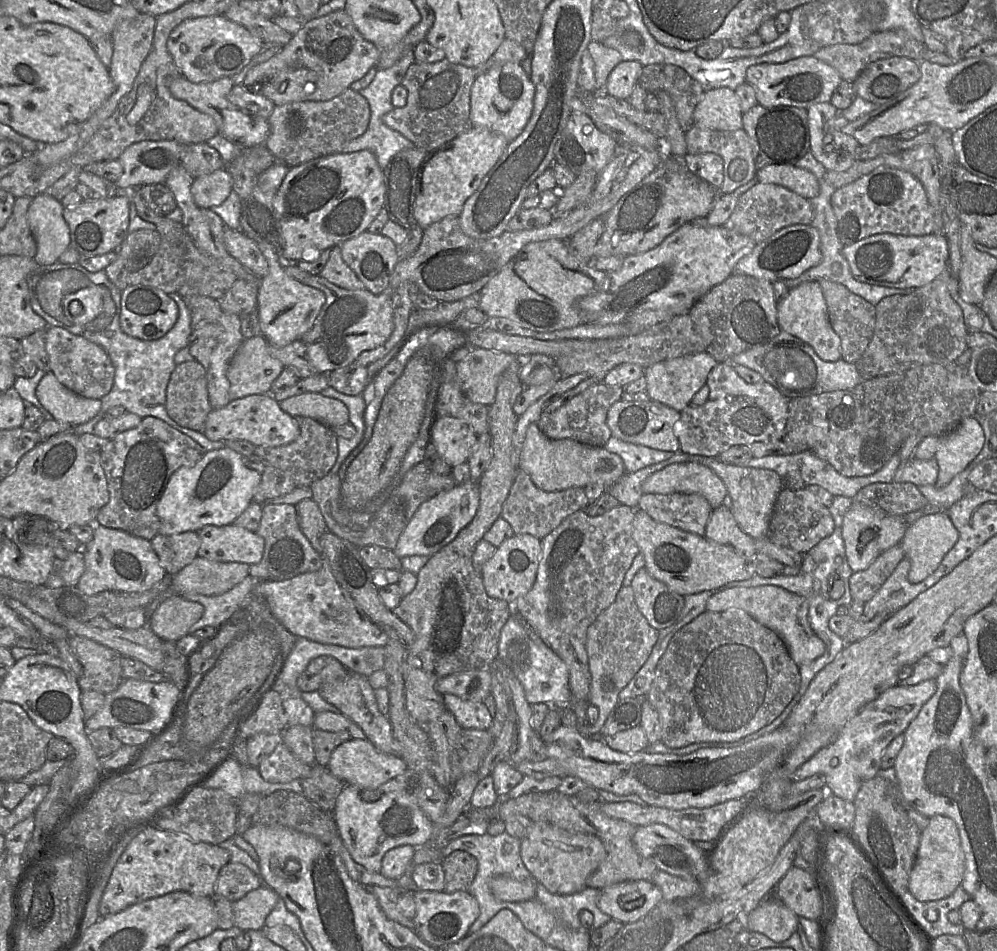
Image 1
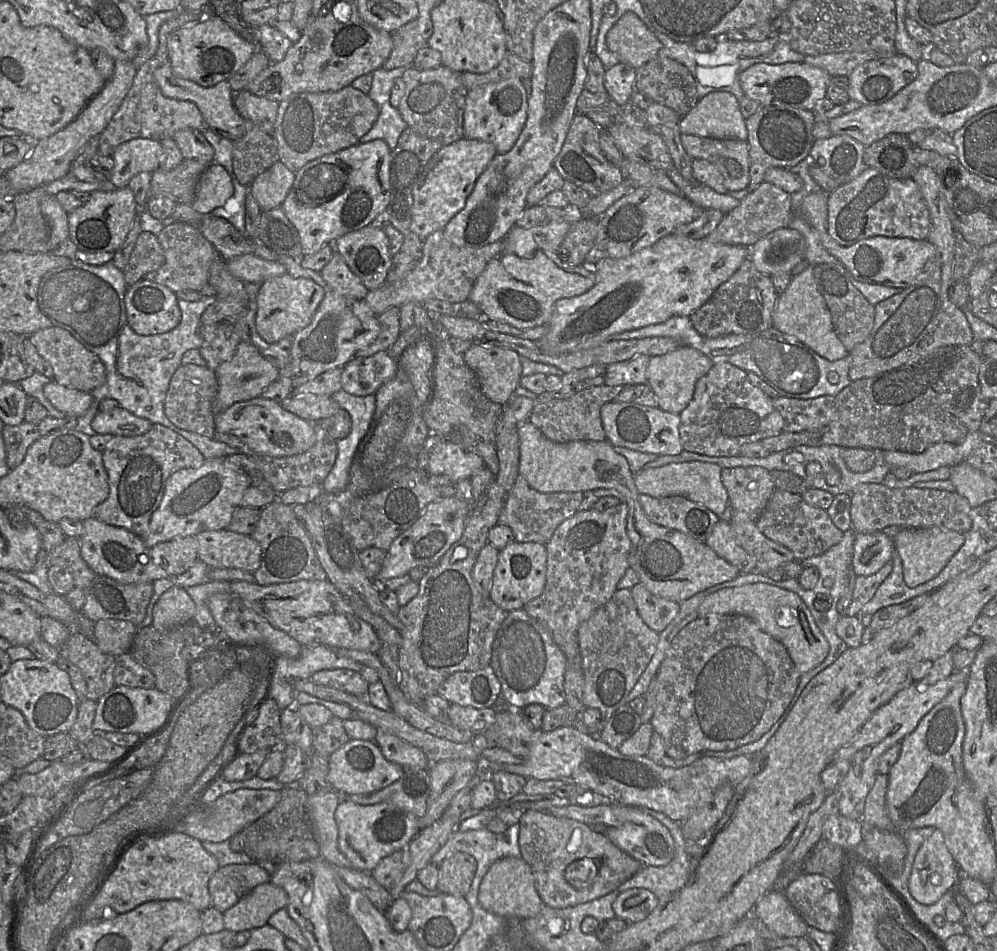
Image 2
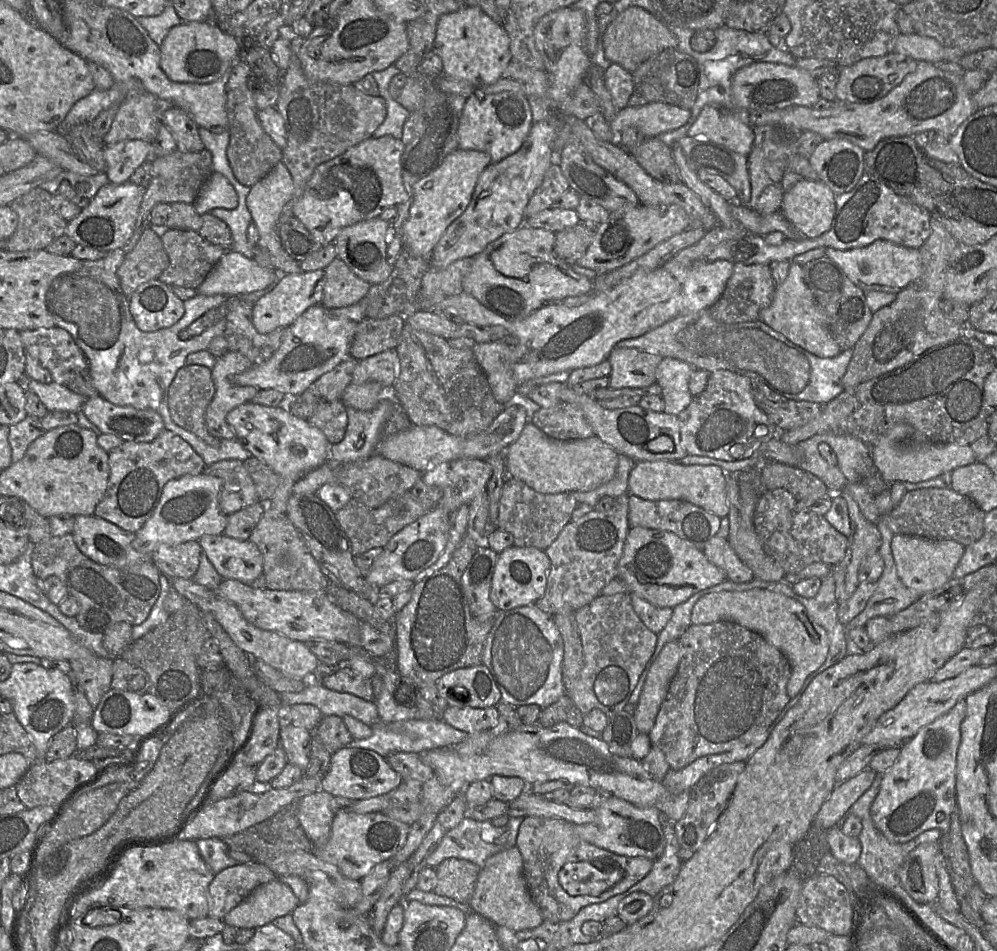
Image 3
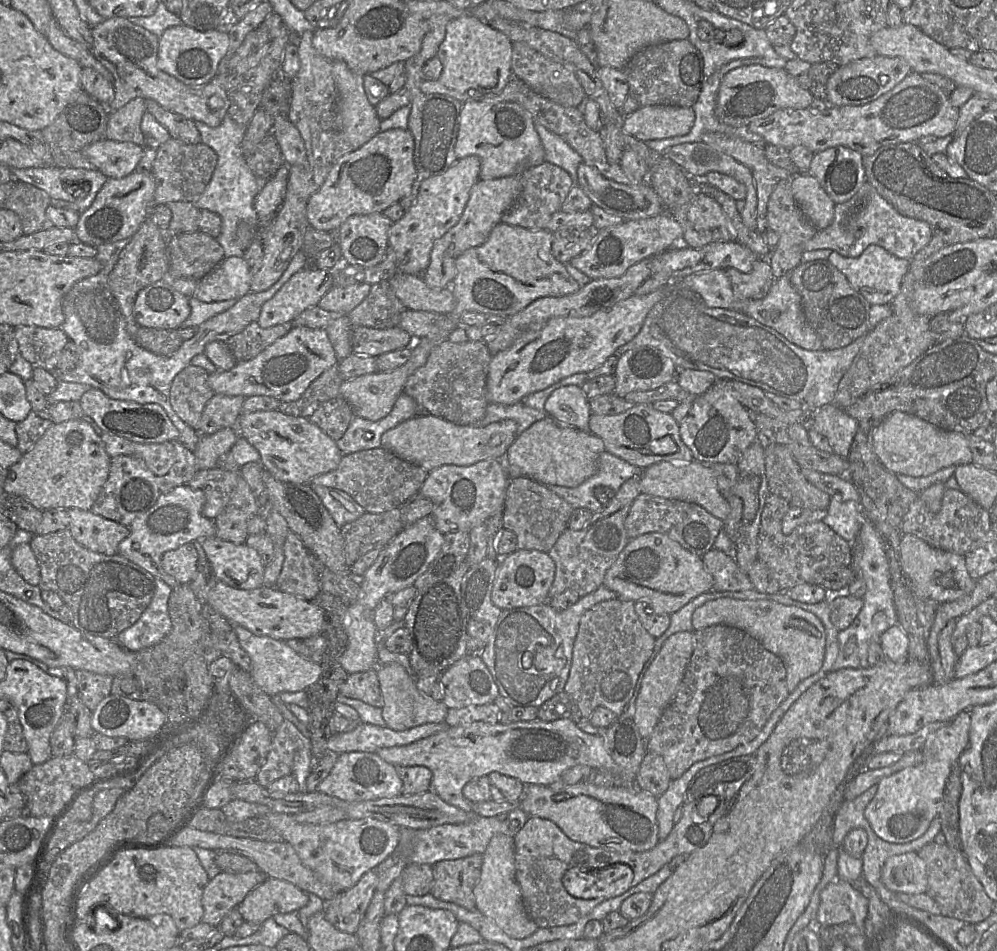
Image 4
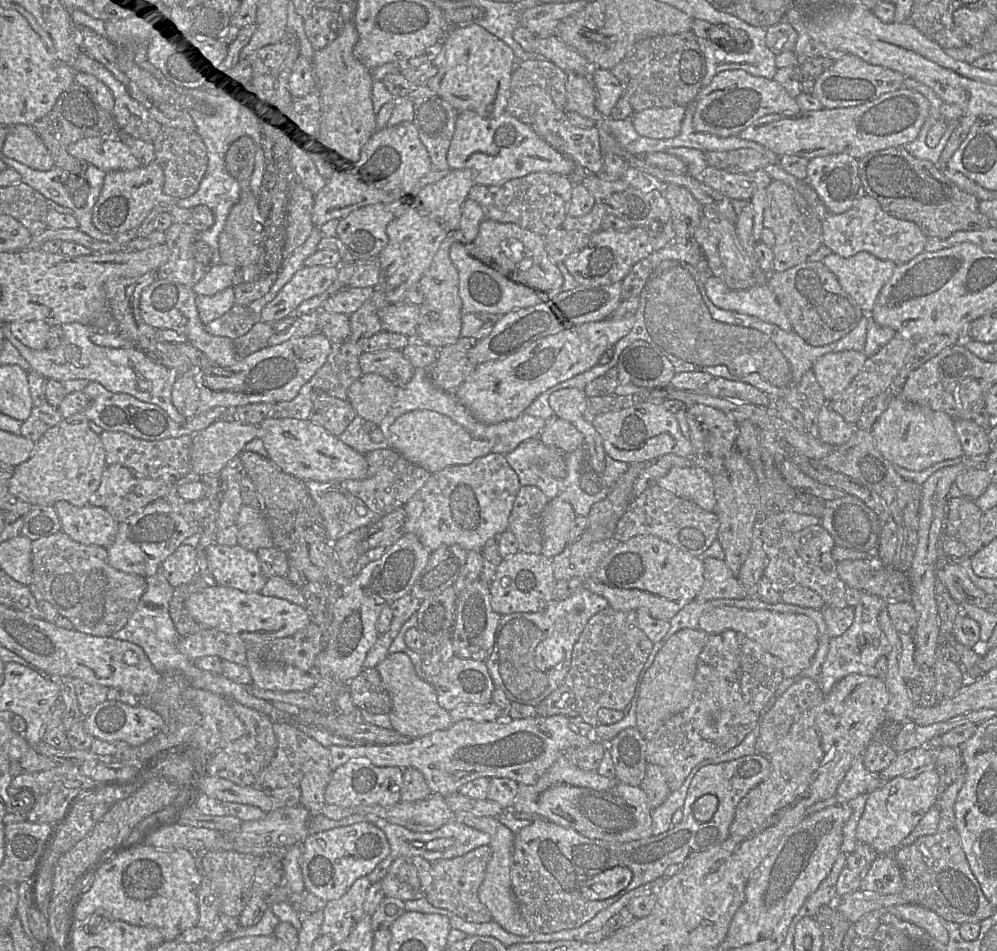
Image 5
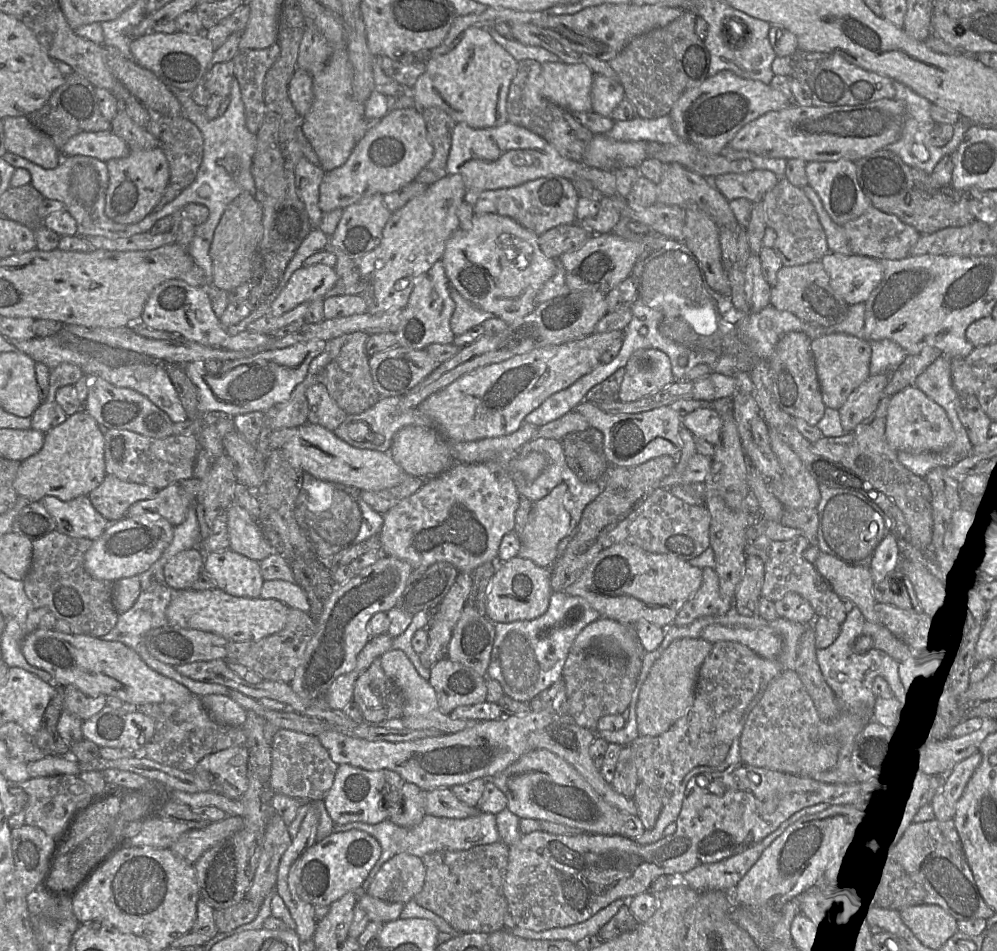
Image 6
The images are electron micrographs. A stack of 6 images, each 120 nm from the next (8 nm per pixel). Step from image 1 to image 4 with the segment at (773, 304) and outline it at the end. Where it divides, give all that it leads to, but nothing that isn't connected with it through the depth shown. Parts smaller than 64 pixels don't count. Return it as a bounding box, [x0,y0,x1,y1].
[725,258,775,300]

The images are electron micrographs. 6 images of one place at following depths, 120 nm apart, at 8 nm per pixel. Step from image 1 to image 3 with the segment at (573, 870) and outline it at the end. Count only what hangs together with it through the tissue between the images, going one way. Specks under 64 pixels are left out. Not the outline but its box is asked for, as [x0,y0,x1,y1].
[516,816,654,922]

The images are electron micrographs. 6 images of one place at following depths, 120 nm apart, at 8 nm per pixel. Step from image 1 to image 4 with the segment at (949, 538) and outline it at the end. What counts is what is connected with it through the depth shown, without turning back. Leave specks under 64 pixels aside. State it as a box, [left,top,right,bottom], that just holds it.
[899,533,976,604]

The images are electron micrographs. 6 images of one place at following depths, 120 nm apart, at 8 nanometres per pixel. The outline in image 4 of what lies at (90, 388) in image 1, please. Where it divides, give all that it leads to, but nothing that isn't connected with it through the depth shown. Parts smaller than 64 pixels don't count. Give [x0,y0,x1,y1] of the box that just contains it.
[17,326,69,372]

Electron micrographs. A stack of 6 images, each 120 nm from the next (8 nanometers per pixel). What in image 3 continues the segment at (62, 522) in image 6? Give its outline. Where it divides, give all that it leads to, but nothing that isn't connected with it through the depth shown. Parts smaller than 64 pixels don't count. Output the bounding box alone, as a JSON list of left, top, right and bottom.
[72,515,151,568]

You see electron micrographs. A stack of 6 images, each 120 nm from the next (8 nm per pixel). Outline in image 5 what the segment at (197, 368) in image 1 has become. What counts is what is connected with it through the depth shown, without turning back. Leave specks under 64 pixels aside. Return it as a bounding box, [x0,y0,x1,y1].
[171,367,259,475]

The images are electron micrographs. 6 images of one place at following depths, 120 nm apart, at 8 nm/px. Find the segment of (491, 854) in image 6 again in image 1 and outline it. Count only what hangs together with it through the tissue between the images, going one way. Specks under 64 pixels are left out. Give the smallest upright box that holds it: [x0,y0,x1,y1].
[441,850,478,892]

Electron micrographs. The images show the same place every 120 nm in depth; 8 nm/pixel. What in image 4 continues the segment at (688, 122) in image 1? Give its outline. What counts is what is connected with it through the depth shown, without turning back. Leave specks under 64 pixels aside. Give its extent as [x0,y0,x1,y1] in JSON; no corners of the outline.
[622,39,704,107]

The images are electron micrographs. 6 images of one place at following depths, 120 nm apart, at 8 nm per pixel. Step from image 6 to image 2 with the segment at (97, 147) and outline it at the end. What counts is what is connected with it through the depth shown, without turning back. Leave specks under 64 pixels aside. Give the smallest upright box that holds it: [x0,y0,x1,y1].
[110,138,163,188]

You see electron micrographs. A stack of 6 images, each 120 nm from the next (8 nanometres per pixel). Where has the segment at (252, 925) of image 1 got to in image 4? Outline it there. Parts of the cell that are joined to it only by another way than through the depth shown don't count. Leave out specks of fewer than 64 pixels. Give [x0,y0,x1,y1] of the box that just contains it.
[237,877,309,925]

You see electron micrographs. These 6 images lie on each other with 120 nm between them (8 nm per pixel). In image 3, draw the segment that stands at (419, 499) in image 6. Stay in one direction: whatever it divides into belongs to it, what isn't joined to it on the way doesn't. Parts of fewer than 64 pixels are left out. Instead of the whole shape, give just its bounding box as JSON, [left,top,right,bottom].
[422,458,492,513]

